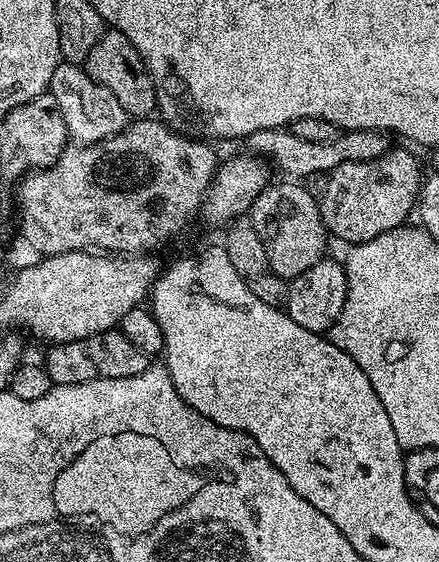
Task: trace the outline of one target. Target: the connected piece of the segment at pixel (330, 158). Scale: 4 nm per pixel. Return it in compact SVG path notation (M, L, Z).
M268 128L251 133L247 138L248 151L252 155L264 158L274 169L286 172L289 178L304 178L312 173L333 172L335 166L343 166L343 162L371 162L389 151L391 140L384 132L371 130L342 131L331 142L303 142L303 138L295 138L292 130L285 128Z

